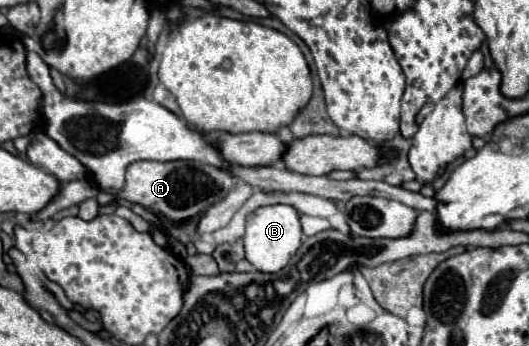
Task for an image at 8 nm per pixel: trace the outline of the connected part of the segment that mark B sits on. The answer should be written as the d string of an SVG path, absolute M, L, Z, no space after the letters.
M272 204L272 206L260 206L246 218L246 234L244 234L244 250L246 260L258 270L258 272L280 272L292 254L300 248L304 234L300 226L300 214L294 206L288 204Z

